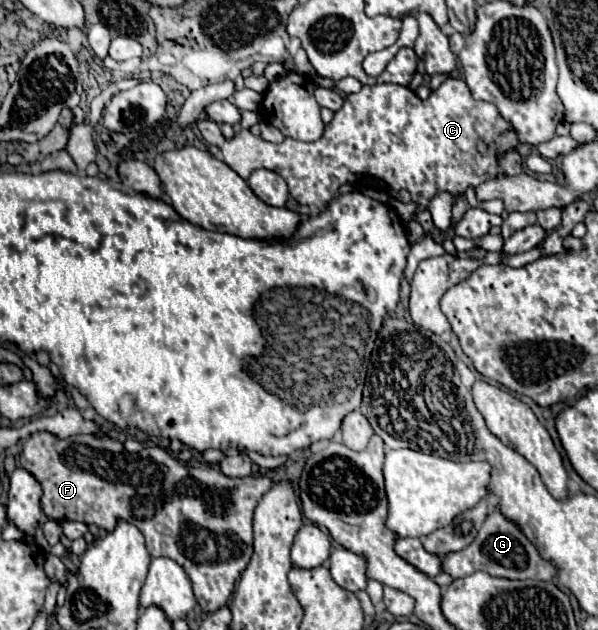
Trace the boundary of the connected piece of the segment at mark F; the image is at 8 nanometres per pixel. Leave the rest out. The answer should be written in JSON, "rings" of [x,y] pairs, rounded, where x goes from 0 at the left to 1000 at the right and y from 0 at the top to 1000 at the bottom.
{"rings":[[[60,686],[54,689],[43,702],[40,702],[40,714],[37,714],[37,724],[33,724],[33,737],[40,746],[47,746],[70,771],[74,784],[70,784],[70,810],[74,816],[84,822],[84,825],[94,825],[94,829],[107,829],[110,822],[114,825],[130,825],[130,829],[140,829],[140,832],[161,832],[164,838],[177,841],[177,844],[187,844],[194,838],[194,832],[201,825],[211,825],[217,832],[224,832],[244,854],[244,870],[251,876],[254,886],[288,886],[291,892],[298,892],[318,924],[321,924],[321,933],[324,933],[324,946],[331,952],[331,965],[338,971],[361,971],[368,965],[378,962],[381,949],[388,946],[388,937],[391,937],[391,927],[395,921],[401,917],[401,911],[408,908],[408,902],[415,898],[418,886],[421,886],[421,819],[425,819],[425,806],[431,800],[431,794],[441,787],[441,781],[448,781],[458,765],[448,759],[448,756],[415,756],[415,759],[381,759],[375,756],[365,743],[314,743],[308,733],[301,737],[301,730],[294,730],[284,717],[278,717],[274,711],[264,711],[264,708],[254,708],[254,711],[241,711],[237,717],[231,721],[217,721],[211,717],[211,711],[204,708],[201,698],[194,695],[167,695],[167,692],[157,692],[157,689],[127,689],[127,692],[117,692],[117,695],[97,695],[84,686]]]}

